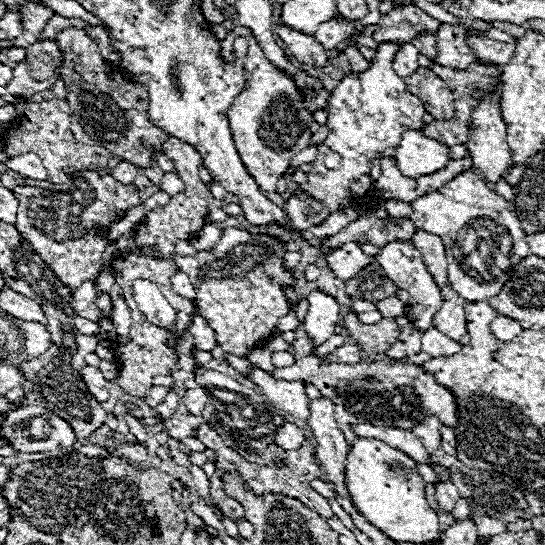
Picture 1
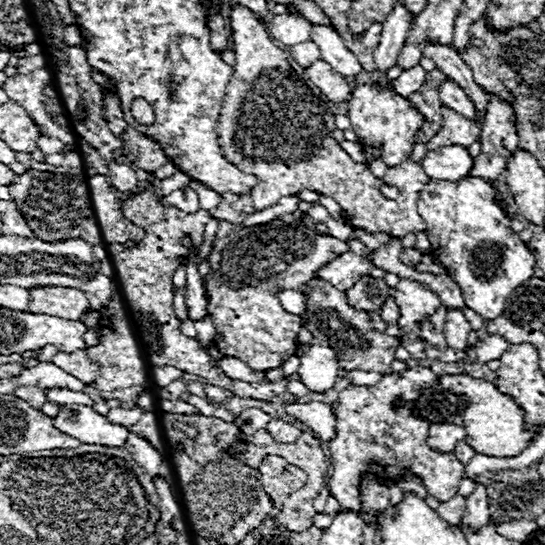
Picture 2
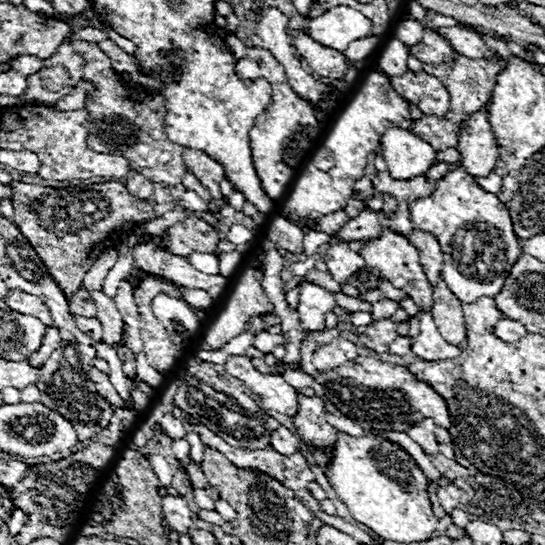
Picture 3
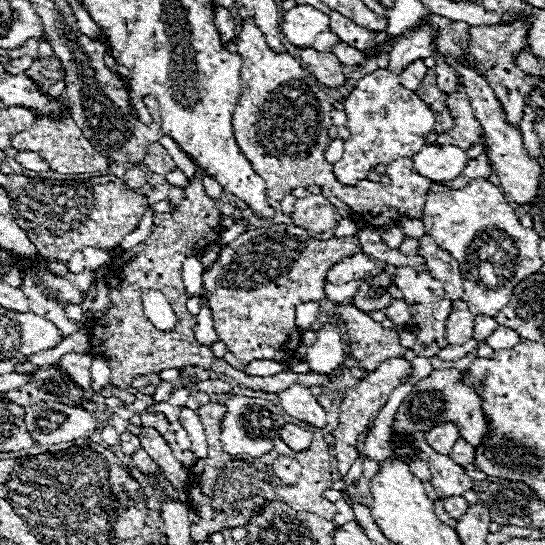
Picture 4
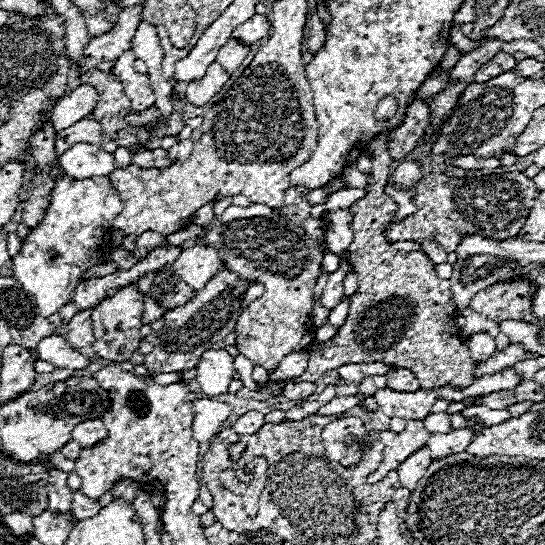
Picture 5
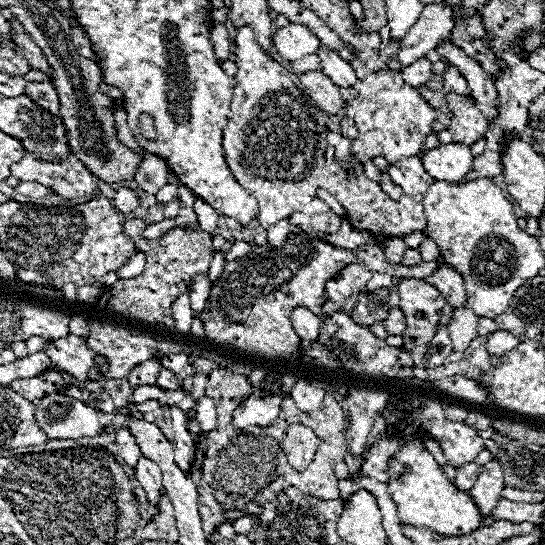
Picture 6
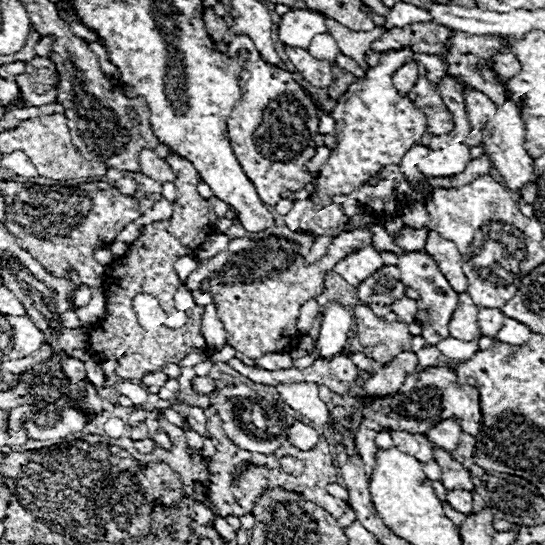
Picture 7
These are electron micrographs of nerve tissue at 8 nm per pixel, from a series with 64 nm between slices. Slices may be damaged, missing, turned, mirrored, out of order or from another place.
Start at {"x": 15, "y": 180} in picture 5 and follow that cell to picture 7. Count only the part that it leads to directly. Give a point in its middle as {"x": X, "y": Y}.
{"x": 504, "y": 137}

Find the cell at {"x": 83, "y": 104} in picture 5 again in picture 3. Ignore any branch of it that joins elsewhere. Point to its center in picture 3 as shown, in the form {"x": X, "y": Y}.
{"x": 408, "y": 31}

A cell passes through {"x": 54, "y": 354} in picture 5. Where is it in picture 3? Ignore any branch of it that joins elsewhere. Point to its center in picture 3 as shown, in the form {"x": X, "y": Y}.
{"x": 509, "y": 330}

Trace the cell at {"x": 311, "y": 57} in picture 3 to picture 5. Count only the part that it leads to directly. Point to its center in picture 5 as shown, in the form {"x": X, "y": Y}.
{"x": 200, "y": 91}

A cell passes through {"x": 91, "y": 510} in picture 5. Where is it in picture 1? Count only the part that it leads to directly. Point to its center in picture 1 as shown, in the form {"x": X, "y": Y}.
{"x": 447, "y": 495}

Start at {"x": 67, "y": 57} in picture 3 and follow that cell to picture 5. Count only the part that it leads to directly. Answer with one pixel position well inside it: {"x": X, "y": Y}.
{"x": 486, "y": 71}

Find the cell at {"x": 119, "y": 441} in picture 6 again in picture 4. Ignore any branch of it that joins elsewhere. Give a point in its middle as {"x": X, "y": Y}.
{"x": 130, "y": 444}

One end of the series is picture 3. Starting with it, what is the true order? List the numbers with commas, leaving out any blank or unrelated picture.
3, 1, 7, 4, 6, 2, 5

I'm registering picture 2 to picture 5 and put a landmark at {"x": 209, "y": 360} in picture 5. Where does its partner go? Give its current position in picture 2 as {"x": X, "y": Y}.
{"x": 327, "y": 362}

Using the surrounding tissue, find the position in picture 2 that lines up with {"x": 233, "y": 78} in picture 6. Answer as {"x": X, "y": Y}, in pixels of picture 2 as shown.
{"x": 229, "y": 64}

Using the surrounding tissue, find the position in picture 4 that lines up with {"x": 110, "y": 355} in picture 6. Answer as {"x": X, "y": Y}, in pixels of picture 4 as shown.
{"x": 108, "y": 367}

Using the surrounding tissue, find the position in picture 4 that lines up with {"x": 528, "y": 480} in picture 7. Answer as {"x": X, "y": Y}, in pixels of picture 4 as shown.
{"x": 521, "y": 485}

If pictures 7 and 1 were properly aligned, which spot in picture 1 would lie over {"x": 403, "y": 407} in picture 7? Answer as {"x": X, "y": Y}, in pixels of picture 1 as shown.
{"x": 389, "y": 404}

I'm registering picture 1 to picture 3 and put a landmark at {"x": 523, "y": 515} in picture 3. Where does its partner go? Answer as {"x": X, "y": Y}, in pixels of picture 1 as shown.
{"x": 519, "y": 509}

